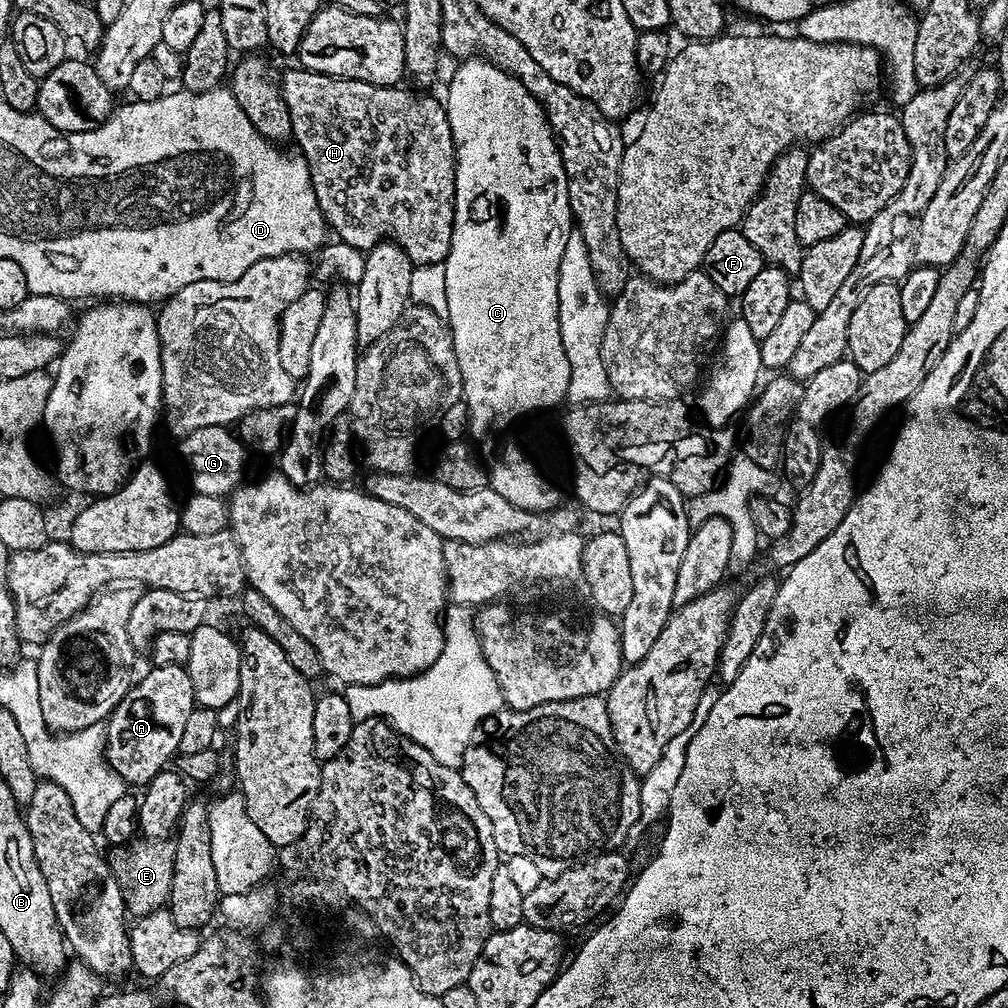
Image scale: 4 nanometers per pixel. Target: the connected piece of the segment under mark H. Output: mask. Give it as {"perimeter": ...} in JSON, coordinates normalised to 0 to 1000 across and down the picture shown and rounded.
{"perimeter":[[[291,65],[286,72],[281,72],[280,86],[282,100],[288,109],[289,138],[298,142],[296,151],[306,162],[309,183],[312,185],[316,207],[319,208],[324,225],[334,231],[334,237],[360,250],[387,237],[399,245],[412,265],[439,261],[449,240],[450,200],[452,199],[452,142],[446,129],[443,106],[438,100],[436,103],[429,95],[412,95],[411,92],[404,91],[401,85],[382,85],[358,79],[343,79],[339,75],[324,75],[297,65]]]}

